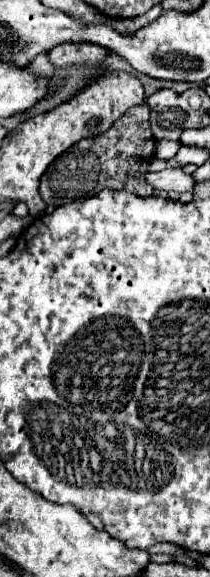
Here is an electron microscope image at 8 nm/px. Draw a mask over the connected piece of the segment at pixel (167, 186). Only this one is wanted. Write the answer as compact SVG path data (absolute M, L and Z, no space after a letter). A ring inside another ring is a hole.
M166 168L166 170L160 170L160 172L148 172L146 176L148 184L152 184L154 190L158 192L188 192L194 188L194 180L190 174L184 174L180 168Z

